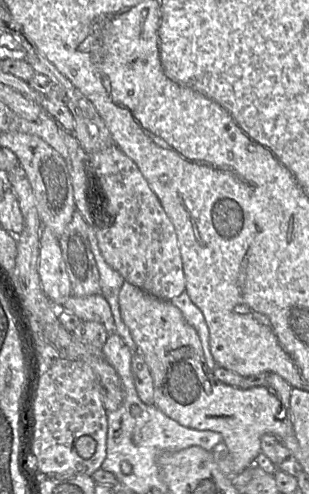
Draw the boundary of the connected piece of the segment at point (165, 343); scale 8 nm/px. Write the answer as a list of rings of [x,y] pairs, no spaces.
[[[125,281],[119,293],[121,317],[136,344],[137,352],[147,363],[154,382],[154,405],[180,425],[222,435],[234,464],[234,475],[254,465],[261,453],[261,437],[270,434],[281,440],[289,435],[289,426],[282,422],[286,410],[274,391],[266,387],[240,389],[220,382],[207,366],[200,338],[184,319],[181,311],[168,300],[158,299]]]

